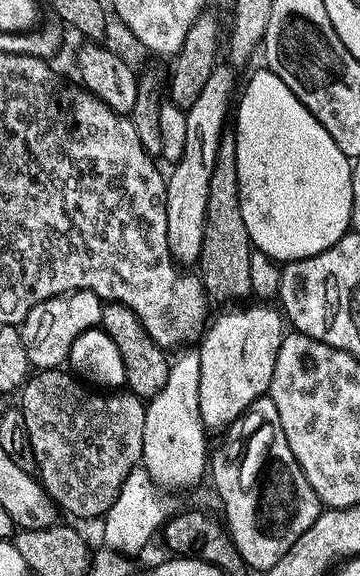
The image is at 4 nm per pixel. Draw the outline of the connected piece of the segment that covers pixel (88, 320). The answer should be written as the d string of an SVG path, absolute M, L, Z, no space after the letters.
M68 293L65 297L39 303L39 307L35 307L31 315L27 315L24 325L20 326L30 366L37 371L61 369L68 362L75 339L100 326L104 309L101 298L93 293Z

